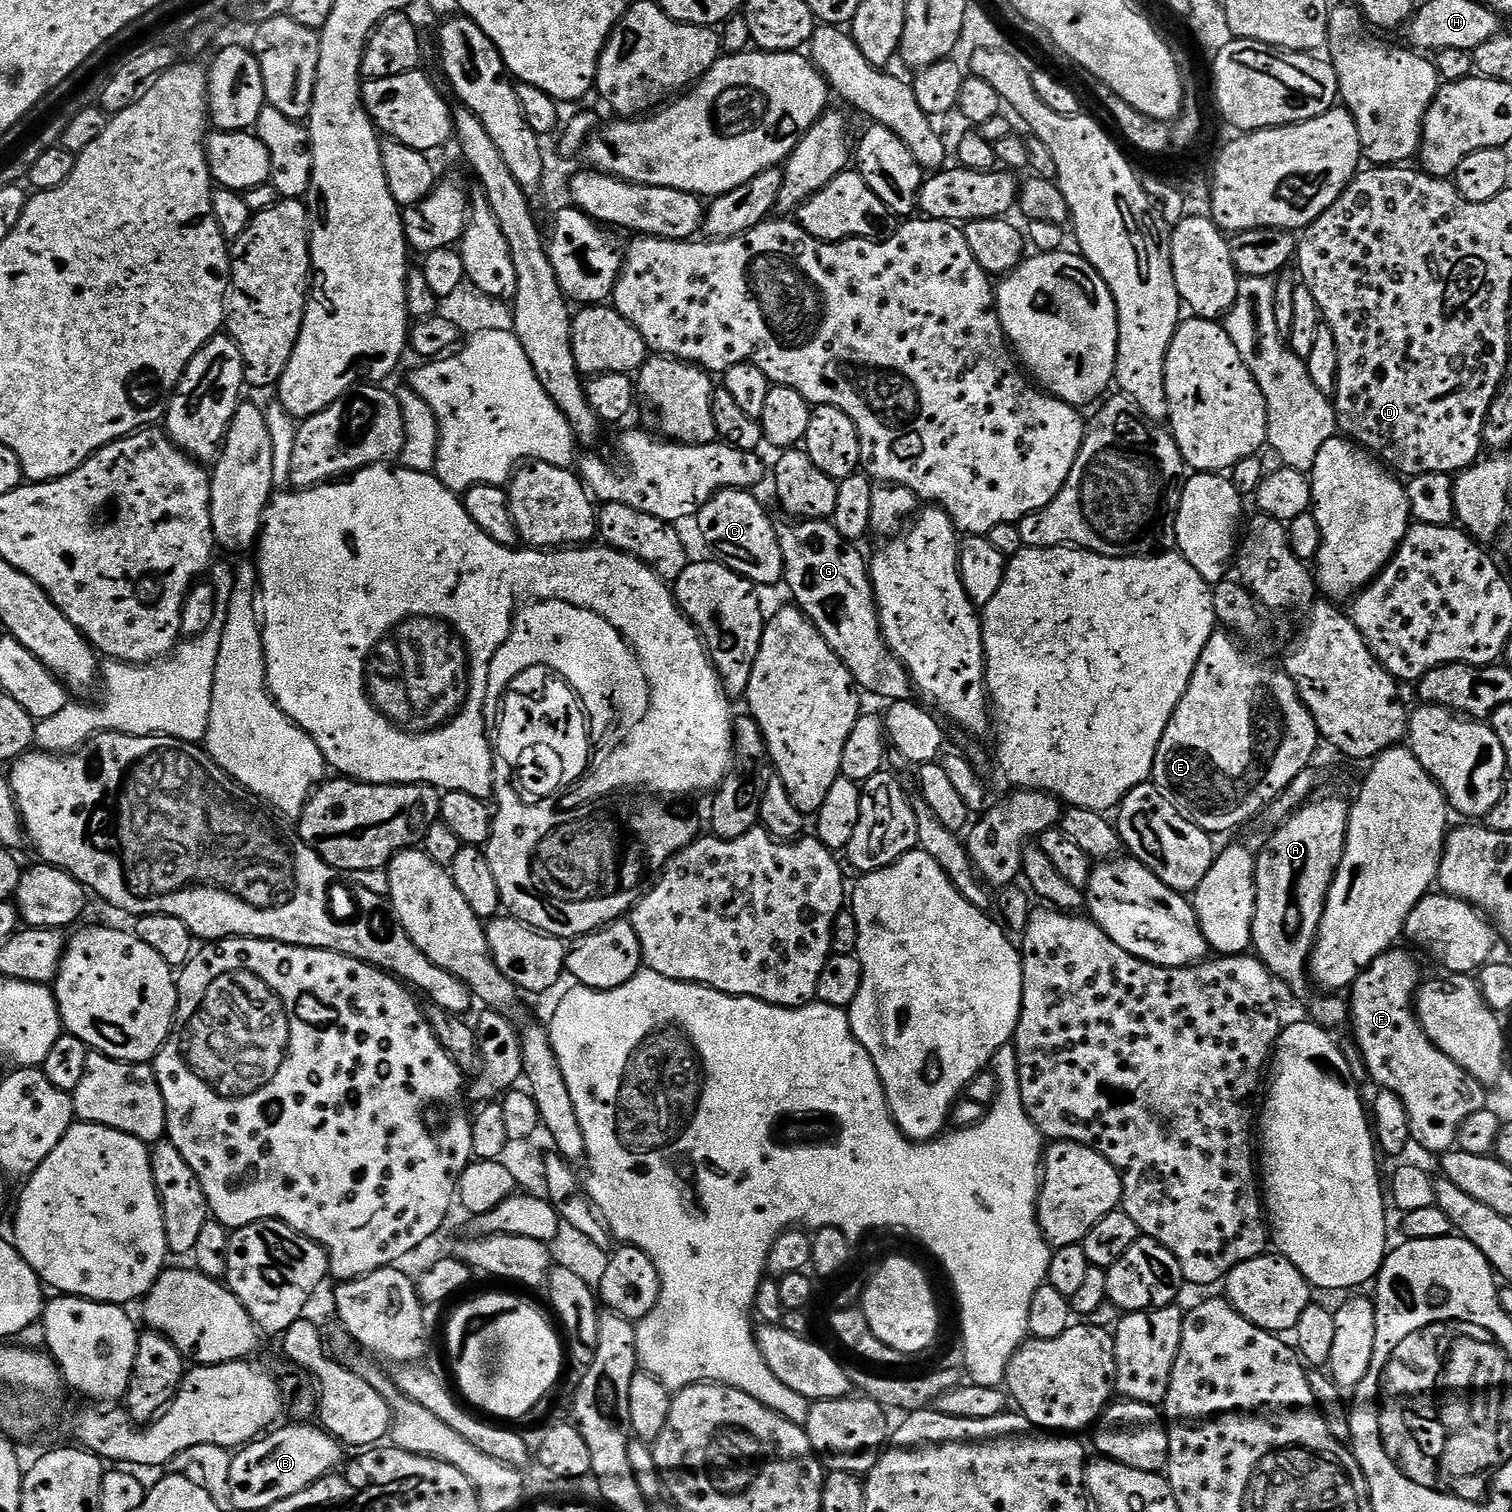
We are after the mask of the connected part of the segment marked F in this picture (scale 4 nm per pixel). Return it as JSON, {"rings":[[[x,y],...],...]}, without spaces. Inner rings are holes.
{"rings":[[[1389,950],[1383,952],[1364,971],[1359,978],[1352,983],[1350,989],[1350,1029],[1351,1039],[1360,1047],[1360,1053],[1364,1059],[1364,1065],[1368,1071],[1368,1080],[1376,1083],[1377,1089],[1398,1094],[1402,1098],[1402,1106],[1406,1106],[1406,1114],[1410,1118],[1410,1130],[1412,1139],[1417,1140],[1426,1149],[1443,1154],[1456,1148],[1458,1130],[1470,1114],[1486,1107],[1484,1100],[1485,1085],[1464,1072],[1430,1038],[1424,1033],[1424,1028],[1416,1018],[1414,997],[1422,983],[1420,968],[1416,960],[1408,952],[1396,952]]]}

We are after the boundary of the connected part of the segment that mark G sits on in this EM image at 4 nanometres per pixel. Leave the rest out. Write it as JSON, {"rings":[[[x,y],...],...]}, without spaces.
{"rings":[[[828,520],[784,523],[788,524],[781,523],[776,533],[778,546],[782,546],[783,583],[792,591],[795,607],[808,617],[818,634],[826,638],[830,650],[834,650],[850,670],[857,689],[881,696],[884,702],[909,699],[914,685],[904,663],[884,641],[866,556],[856,549],[859,547],[853,541],[842,538]]]}

